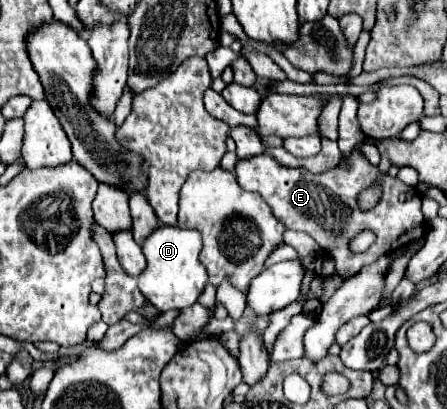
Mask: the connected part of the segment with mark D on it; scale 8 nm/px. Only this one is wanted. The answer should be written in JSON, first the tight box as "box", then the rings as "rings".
{"box":[138,225,208,313],"rings":[[[162,225],[144,243],[144,255],[148,261],[146,271],[138,277],[138,287],[148,303],[152,303],[160,313],[170,309],[184,309],[198,301],[206,287],[208,275],[198,255],[202,251],[202,237],[198,231]]]}

